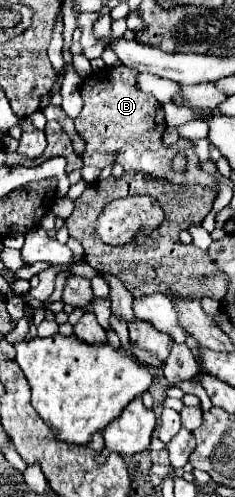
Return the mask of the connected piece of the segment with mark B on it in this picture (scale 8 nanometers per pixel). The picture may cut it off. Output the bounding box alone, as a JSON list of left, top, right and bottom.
[75,65,219,191]

